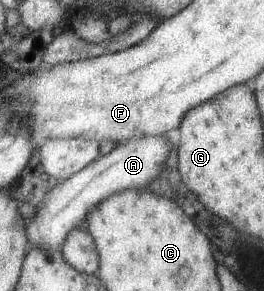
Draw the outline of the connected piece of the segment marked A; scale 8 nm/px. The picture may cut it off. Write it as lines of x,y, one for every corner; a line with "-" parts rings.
137,135
127,142
123,142
113,148
109,154
99,156
96,160
89,162
78,172
71,174
69,178
55,184
45,196
41,206
37,206
35,213
30,219
23,220
27,244
29,248
39,250
60,250
63,238
71,228
84,225
85,214
91,206
99,205
107,196
123,190
143,190
153,186
157,178
159,166
163,164
167,152
168,140
164,135

